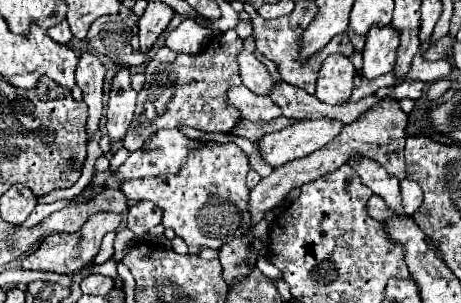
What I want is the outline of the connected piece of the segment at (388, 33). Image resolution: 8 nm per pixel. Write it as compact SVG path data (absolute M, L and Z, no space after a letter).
M373 24L367 32L367 42L363 50L363 76L373 80L387 74L395 66L399 46L399 32L387 24Z

